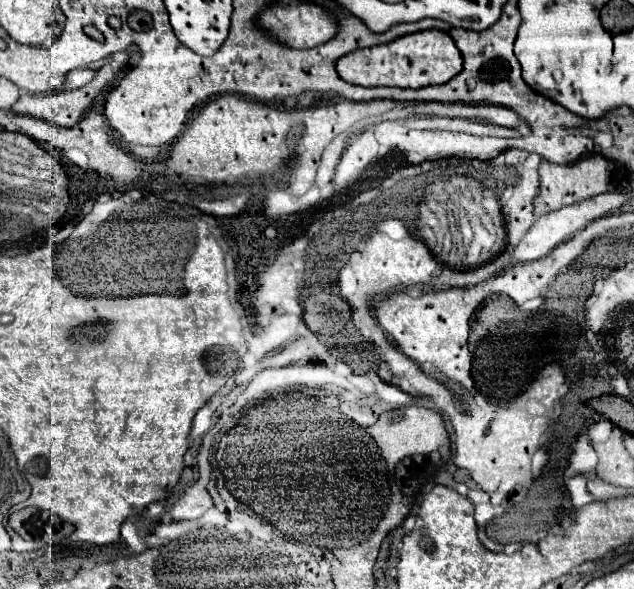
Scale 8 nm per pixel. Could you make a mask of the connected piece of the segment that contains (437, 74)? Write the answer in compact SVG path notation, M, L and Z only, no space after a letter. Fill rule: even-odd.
M422 30L400 36L388 44L362 48L342 56L336 62L342 80L356 86L398 86L398 88L424 88L444 84L462 72L462 54L448 32Z

